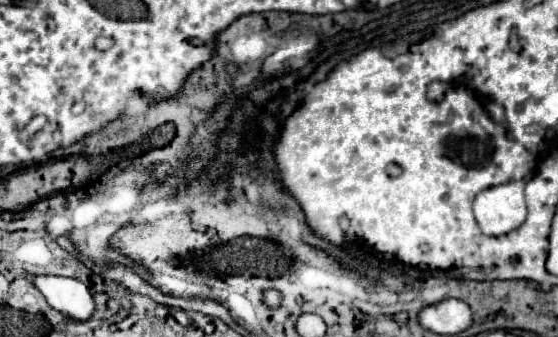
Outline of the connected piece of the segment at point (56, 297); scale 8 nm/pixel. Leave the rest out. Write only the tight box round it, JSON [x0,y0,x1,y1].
[32,275,94,321]

